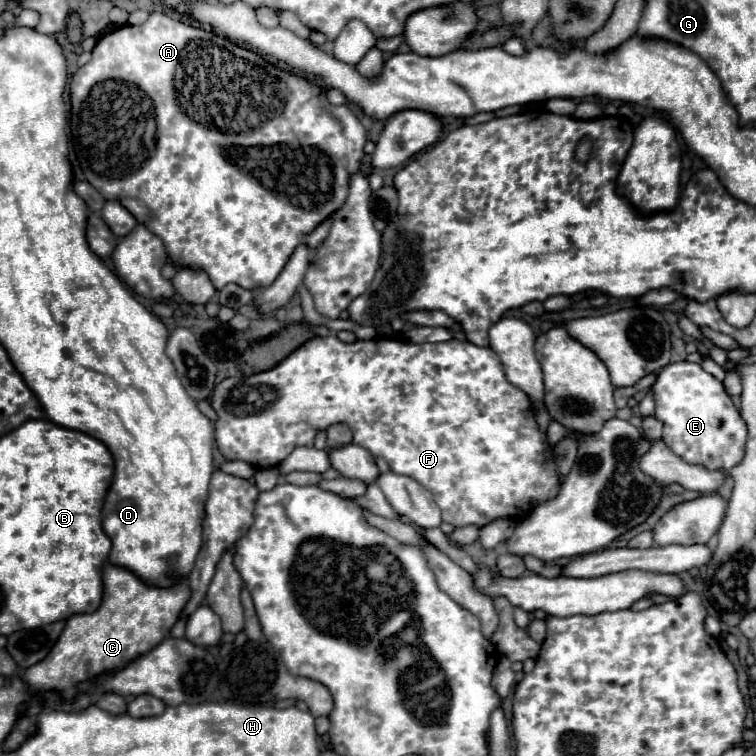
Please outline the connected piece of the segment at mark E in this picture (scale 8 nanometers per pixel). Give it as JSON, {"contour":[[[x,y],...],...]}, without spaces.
{"contour":[[[679,361],[661,369],[653,385],[655,419],[663,423],[663,443],[685,459],[685,463],[705,463],[705,467],[725,467],[731,471],[745,455],[745,421],[721,381],[705,373],[701,365]]]}

